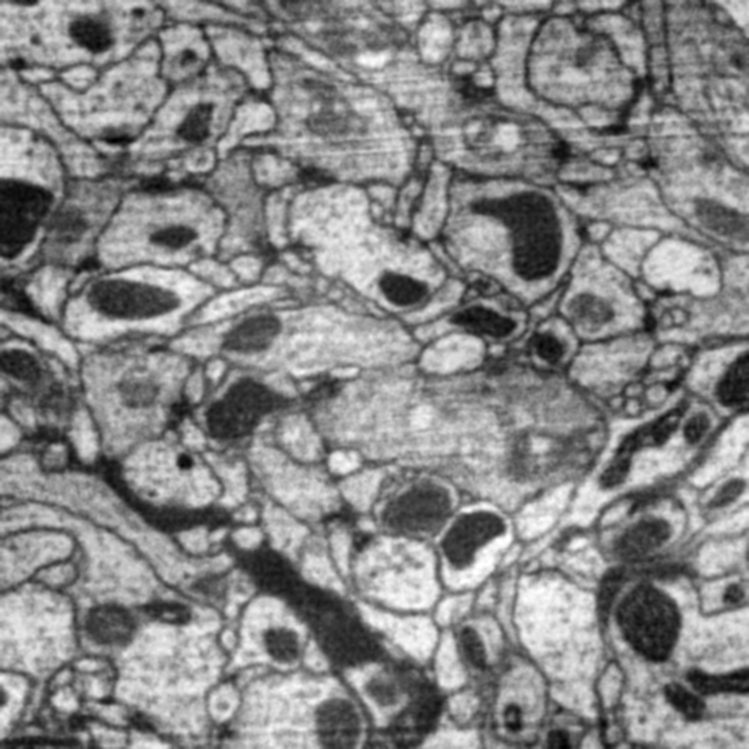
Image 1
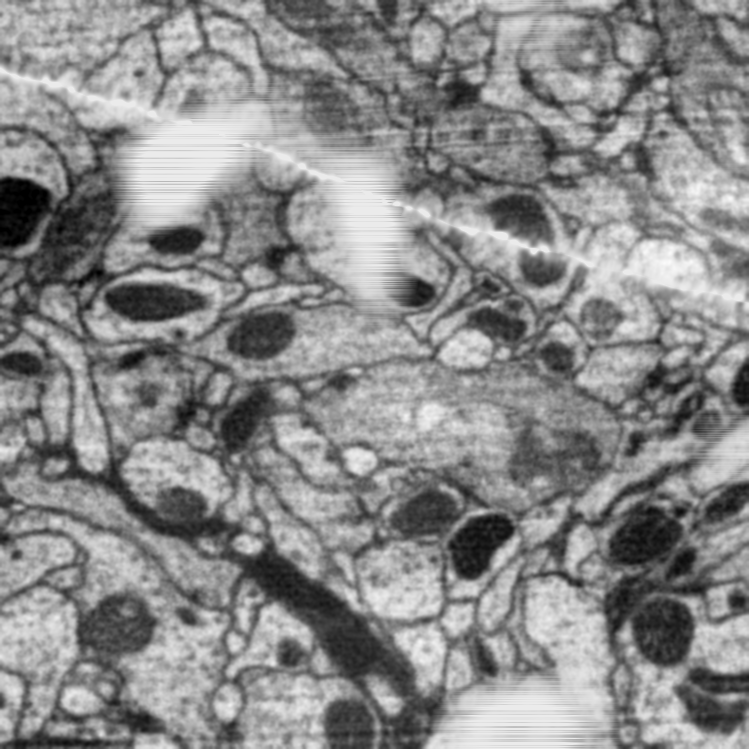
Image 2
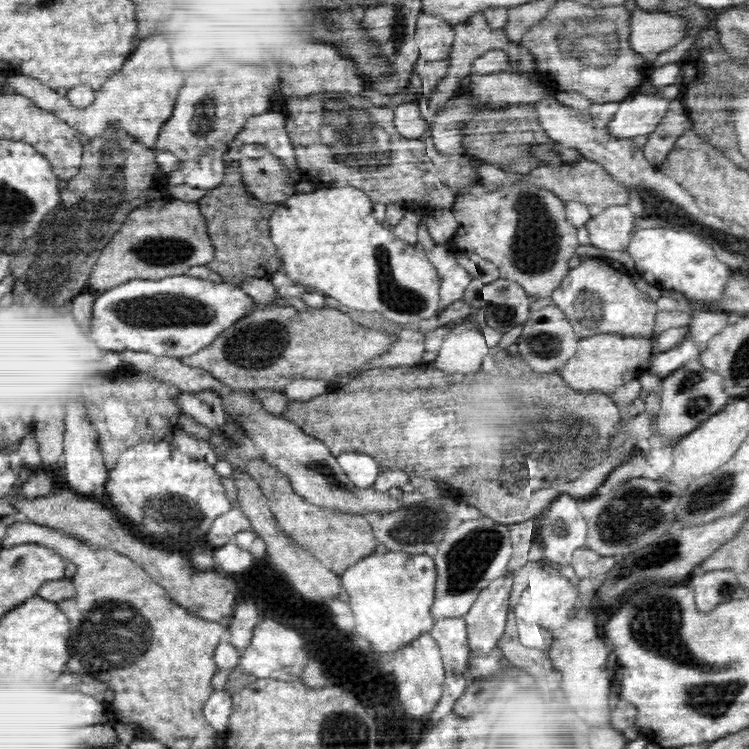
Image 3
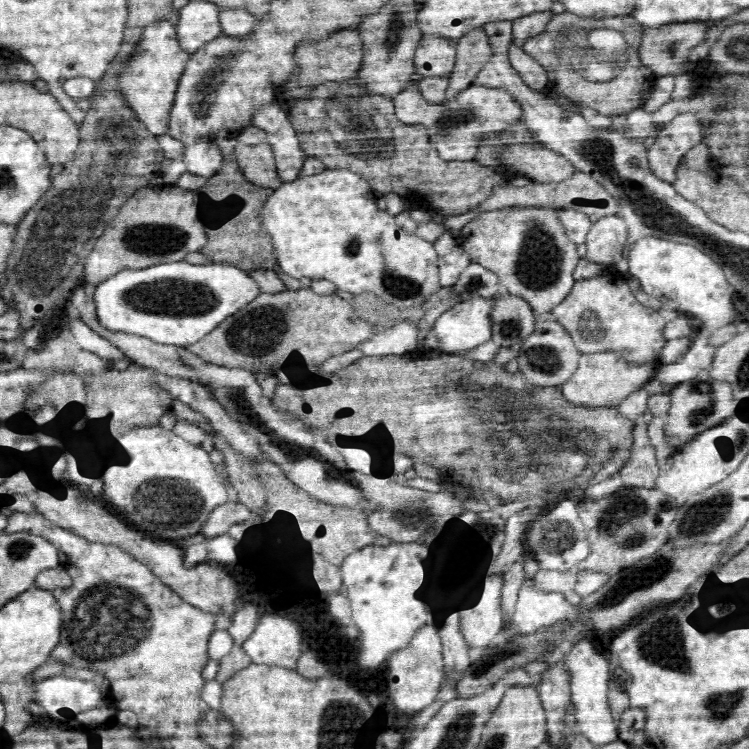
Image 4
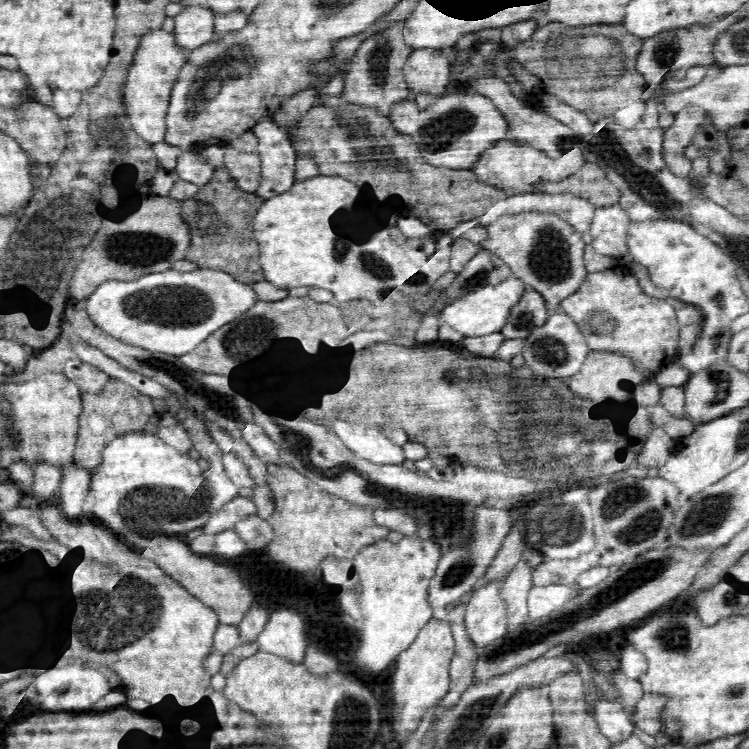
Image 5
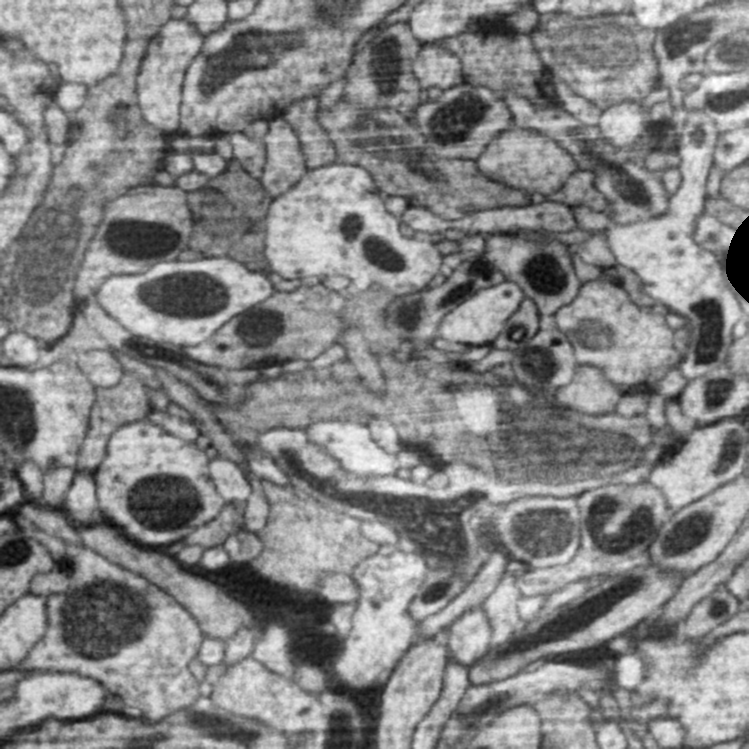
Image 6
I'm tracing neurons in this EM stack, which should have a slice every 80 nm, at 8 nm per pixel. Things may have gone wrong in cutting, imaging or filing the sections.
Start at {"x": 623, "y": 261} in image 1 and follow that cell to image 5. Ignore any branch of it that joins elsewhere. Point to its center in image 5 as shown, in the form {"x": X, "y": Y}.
{"x": 609, "y": 230}

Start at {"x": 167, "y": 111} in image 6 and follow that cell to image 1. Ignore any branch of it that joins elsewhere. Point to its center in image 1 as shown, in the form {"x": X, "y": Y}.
{"x": 123, "y": 101}

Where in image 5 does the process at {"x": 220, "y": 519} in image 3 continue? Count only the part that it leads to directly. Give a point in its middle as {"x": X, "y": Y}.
{"x": 225, "y": 519}

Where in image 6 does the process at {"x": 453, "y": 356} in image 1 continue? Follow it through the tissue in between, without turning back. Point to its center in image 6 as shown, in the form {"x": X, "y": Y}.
{"x": 480, "y": 320}

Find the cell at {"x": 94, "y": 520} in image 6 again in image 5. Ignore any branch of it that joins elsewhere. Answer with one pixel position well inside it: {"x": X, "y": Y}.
{"x": 76, "y": 484}

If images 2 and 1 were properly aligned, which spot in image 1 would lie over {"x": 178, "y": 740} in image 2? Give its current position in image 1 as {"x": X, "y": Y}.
{"x": 170, "y": 738}

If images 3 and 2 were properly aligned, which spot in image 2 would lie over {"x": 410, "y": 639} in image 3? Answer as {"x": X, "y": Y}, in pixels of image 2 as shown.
{"x": 416, "y": 628}

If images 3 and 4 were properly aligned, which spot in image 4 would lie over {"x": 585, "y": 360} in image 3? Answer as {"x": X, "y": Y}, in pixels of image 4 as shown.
{"x": 587, "y": 373}

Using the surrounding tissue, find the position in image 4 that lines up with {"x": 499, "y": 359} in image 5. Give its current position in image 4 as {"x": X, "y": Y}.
{"x": 490, "y": 368}

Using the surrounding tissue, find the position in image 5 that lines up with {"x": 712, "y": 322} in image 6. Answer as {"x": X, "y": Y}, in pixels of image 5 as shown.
{"x": 721, "y": 313}

